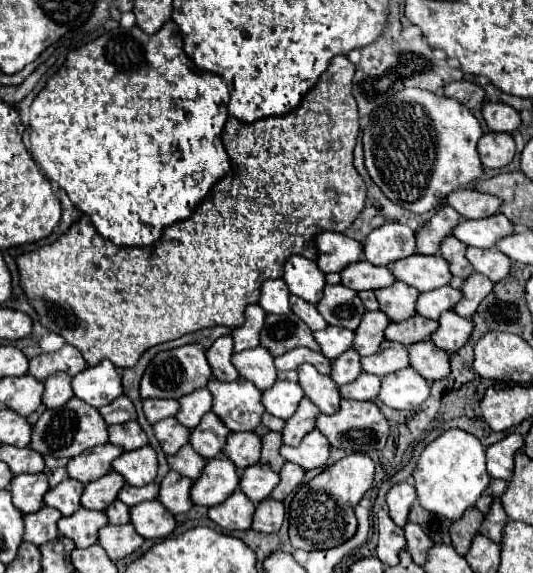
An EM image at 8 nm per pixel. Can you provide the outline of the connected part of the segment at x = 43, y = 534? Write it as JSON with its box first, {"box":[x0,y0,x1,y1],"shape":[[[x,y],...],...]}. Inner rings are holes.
{"box":[24,506,62,546],"shape":[[[42,506],[34,514],[24,514],[24,522],[26,522],[24,540],[32,542],[36,546],[42,546],[46,542],[56,540],[58,538],[58,526],[56,524],[58,524],[60,516],[62,514],[50,506]]]}

